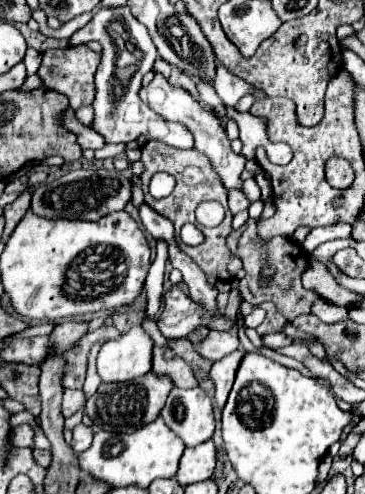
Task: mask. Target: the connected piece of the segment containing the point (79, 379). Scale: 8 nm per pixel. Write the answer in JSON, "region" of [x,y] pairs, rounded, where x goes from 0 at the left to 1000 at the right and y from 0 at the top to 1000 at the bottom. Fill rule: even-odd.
{"region":[[[304,658],[304,662],[271,662],[255,674],[238,674],[216,686],[216,694],[200,702],[195,715],[184,715],[184,743],[173,759],[173,783],[189,787],[222,787],[233,775],[233,755],[238,755],[238,723],[255,702],[255,694],[277,686],[321,686],[332,674]]]}

